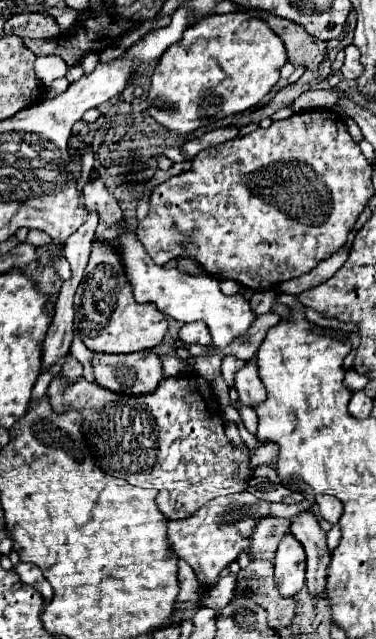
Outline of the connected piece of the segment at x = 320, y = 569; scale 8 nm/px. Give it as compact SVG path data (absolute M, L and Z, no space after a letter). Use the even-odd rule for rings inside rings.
M301 512L293 518L291 534L303 546L307 554L307 590L309 594L325 598L327 586L327 566L331 562L331 552L325 542L325 532L321 530L315 514Z

